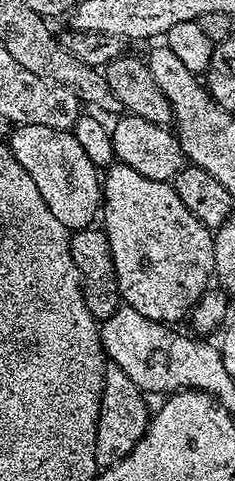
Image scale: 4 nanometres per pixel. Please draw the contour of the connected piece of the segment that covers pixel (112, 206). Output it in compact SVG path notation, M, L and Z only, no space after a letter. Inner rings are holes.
M114 162L110 167L106 168L105 174L102 176L102 206L101 206L101 227L107 232L107 240L109 241L109 249L113 253L113 265L117 269L117 285L119 286L119 298L126 306L137 309L137 313L141 313L141 317L149 317L158 323L166 323L168 325L178 324L178 319L186 320L190 316L196 303L209 290L209 284L212 282L213 272L215 270L215 262L213 261L213 231L201 221L197 221L197 217L193 217L193 213L189 213L189 209L185 209L185 205L181 205L181 197L177 197L174 186L170 182L161 180L150 180L149 177L143 177L141 173L129 165L121 162Z

